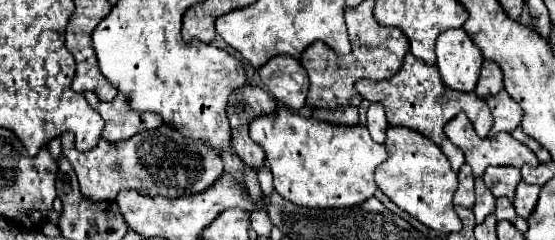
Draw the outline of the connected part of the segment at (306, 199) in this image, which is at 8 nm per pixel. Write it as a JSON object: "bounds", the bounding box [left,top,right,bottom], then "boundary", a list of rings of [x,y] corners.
{"bounds":[249,107,387,209],"boundary":[[[283,107],[277,109],[273,117],[267,115],[253,119],[249,133],[265,151],[275,191],[295,205],[313,209],[353,207],[367,201],[377,191],[373,173],[375,167],[387,159],[387,149],[371,139],[367,127],[331,125],[307,119]]]}

